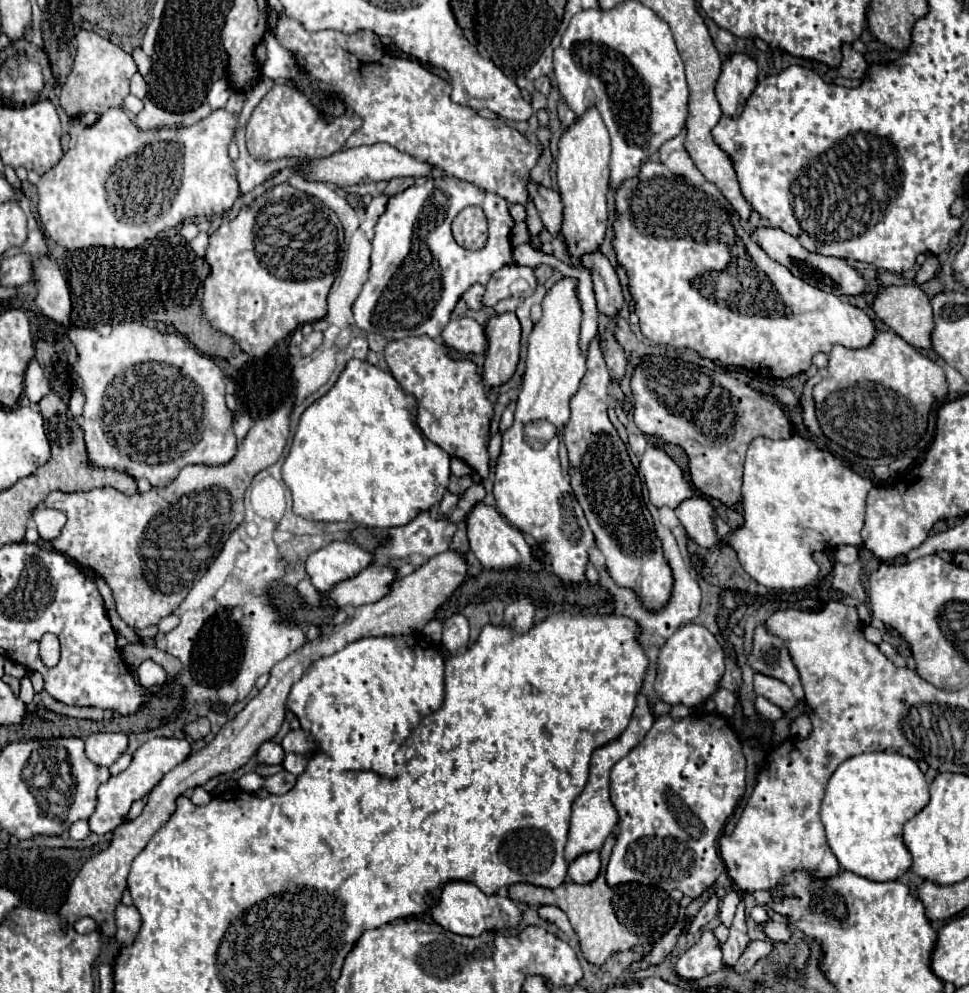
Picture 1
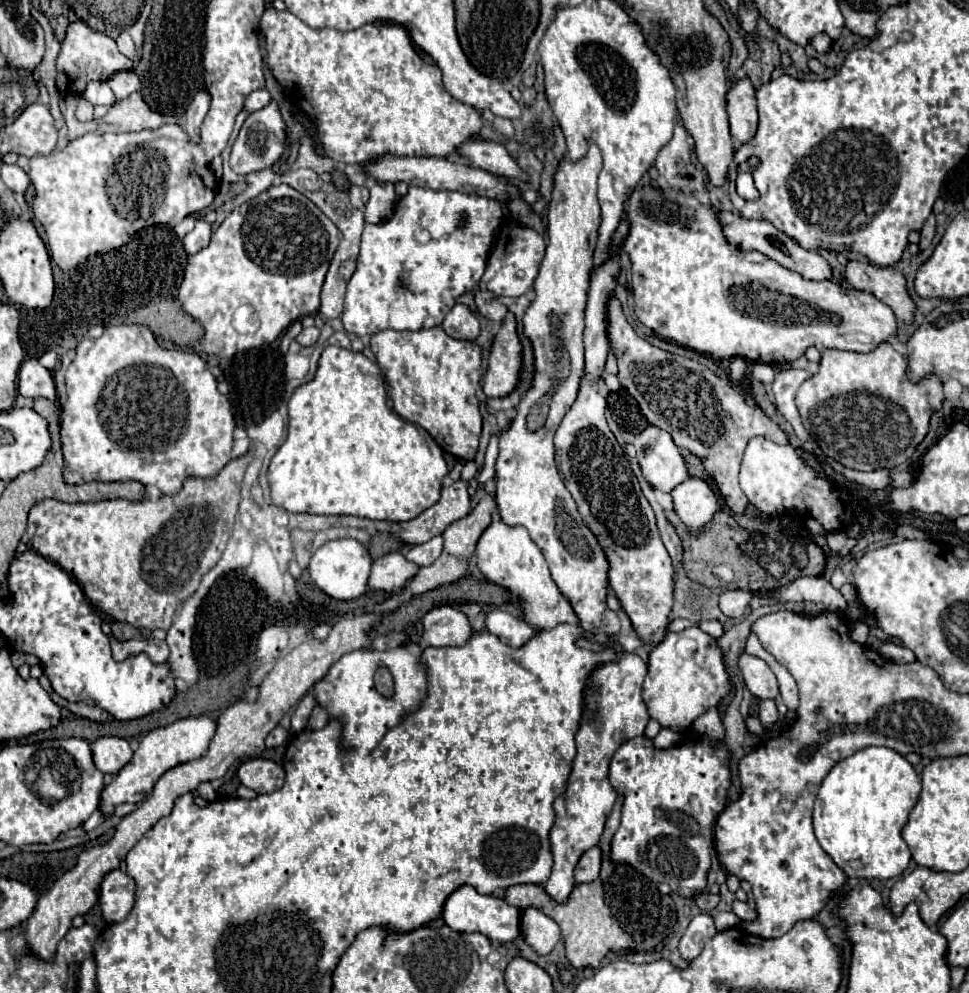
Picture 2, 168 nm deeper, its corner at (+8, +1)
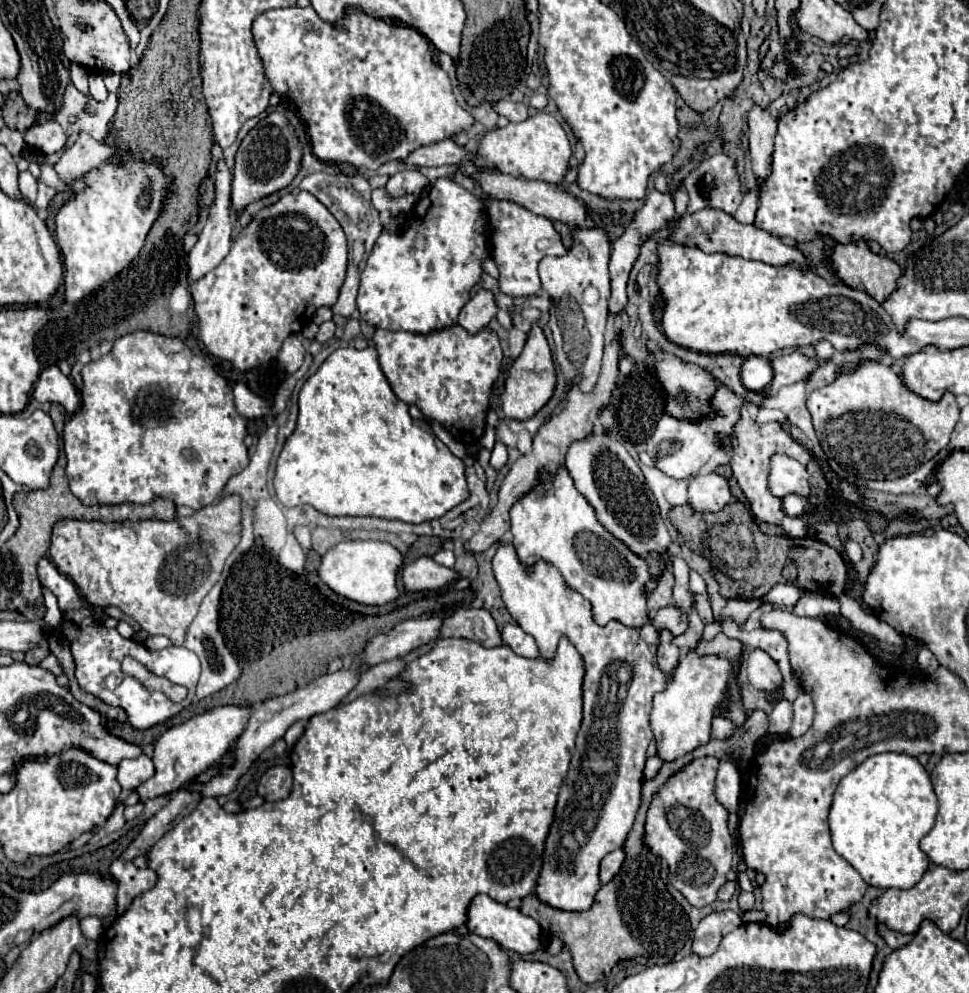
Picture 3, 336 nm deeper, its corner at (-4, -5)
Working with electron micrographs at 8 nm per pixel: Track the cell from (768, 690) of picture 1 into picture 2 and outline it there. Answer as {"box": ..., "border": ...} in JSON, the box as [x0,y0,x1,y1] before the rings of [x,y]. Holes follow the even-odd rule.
{"box":[739,652,779,698],"border":[[[743,652],[739,656],[739,670],[743,674],[745,686],[757,698],[775,698],[779,694],[779,684],[771,668],[757,656]]]}

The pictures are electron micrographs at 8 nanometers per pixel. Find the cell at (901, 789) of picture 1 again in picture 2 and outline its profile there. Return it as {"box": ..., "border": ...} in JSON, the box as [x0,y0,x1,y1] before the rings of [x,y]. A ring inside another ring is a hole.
{"box":[813,746,921,880],"border":[[[867,746],[853,756],[837,762],[831,772],[825,776],[813,808],[813,828],[821,848],[833,858],[833,862],[843,868],[849,878],[867,878],[867,880],[889,880],[909,866],[911,852],[901,838],[901,830],[907,824],[909,812],[917,804],[921,794],[921,778],[915,768],[895,750],[883,746]],[[859,860],[859,870],[851,868],[851,862]]]}

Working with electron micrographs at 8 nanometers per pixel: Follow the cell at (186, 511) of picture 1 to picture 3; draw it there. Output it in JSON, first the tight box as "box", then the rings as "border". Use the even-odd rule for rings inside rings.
{"box":[51,494,241,646],"border":[[[229,494],[189,518],[163,520],[57,520],[51,534],[51,560],[69,576],[93,606],[117,606],[151,636],[165,634],[183,646],[185,632],[203,598],[219,580],[227,556],[241,540],[241,496]]]}

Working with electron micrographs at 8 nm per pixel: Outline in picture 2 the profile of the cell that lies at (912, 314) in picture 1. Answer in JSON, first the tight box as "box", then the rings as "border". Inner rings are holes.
{"box":[845,260,915,324],"border":[[[851,260],[845,266],[845,280],[857,288],[857,290],[865,290],[869,294],[873,294],[877,300],[881,300],[883,304],[887,304],[899,324],[911,322],[913,314],[915,314],[915,304],[907,292],[907,284],[905,278],[899,270],[895,270],[893,266],[881,268],[881,266],[873,266],[873,264],[861,264]]]}

